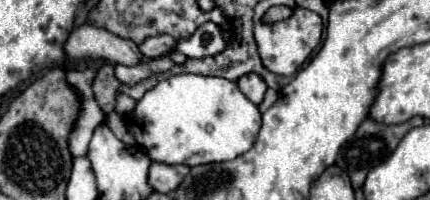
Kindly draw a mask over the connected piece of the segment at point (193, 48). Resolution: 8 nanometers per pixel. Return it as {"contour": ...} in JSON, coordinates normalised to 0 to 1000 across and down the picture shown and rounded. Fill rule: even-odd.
{"contour":[[[472,115],[449,185],[440,185],[435,205],[412,205],[412,255],[421,255],[435,285],[449,295],[472,295],[472,285],[495,285],[509,275],[519,245],[528,235],[509,125],[500,115]]]}

